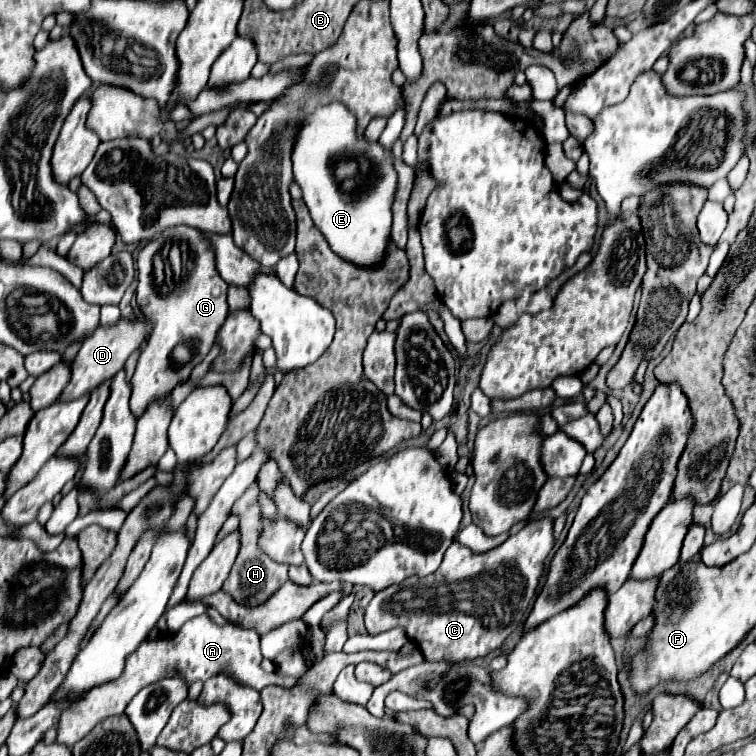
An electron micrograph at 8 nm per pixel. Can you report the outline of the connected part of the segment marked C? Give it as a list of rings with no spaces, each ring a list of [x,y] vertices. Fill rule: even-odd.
[[[540,518],[540,520],[530,520],[518,534],[510,536],[504,544],[498,548],[486,552],[486,554],[472,554],[466,546],[462,546],[458,540],[446,550],[446,556],[440,564],[440,568],[432,576],[442,576],[442,578],[410,578],[406,584],[400,586],[390,586],[378,594],[374,594],[372,602],[366,608],[364,622],[368,634],[380,634],[386,632],[394,626],[402,626],[408,634],[410,640],[420,648],[426,660],[438,662],[438,660],[454,660],[454,662],[464,662],[464,660],[474,660],[474,658],[484,658],[486,654],[498,650],[504,640],[524,624],[524,620],[530,614],[532,600],[538,592],[540,578],[544,574],[544,562],[552,550],[552,520],[550,518]],[[446,582],[446,584],[458,584],[462,586],[460,590],[438,590],[436,584]]]

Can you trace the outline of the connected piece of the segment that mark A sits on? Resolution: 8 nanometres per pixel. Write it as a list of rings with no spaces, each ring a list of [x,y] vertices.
[[[198,616],[194,620],[188,620],[176,634],[172,636],[158,636],[154,640],[148,640],[142,648],[132,652],[132,656],[126,658],[124,672],[106,684],[94,686],[80,698],[76,698],[66,712],[62,712],[60,726],[58,726],[58,736],[56,742],[62,742],[66,746],[74,746],[82,736],[86,736],[96,724],[102,722],[102,718],[110,716],[120,716],[124,714],[128,702],[148,684],[154,684],[162,678],[168,676],[184,676],[188,684],[202,680],[206,682],[210,676],[218,672],[230,674],[234,680],[254,688],[262,690],[264,686],[280,686],[280,688],[294,688],[298,684],[298,678],[286,678],[278,674],[266,674],[260,668],[260,636],[256,630],[250,628],[240,628],[238,624],[224,624],[216,626],[210,624],[204,616]]]

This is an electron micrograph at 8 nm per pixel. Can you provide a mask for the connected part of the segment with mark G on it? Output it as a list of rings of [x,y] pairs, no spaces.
[[[190,226],[168,228],[154,236],[140,250],[136,268],[140,314],[154,320],[154,332],[140,352],[132,378],[130,408],[138,418],[152,400],[164,398],[176,384],[188,380],[194,366],[210,352],[228,316],[228,284],[222,284],[218,276],[212,242]]]

